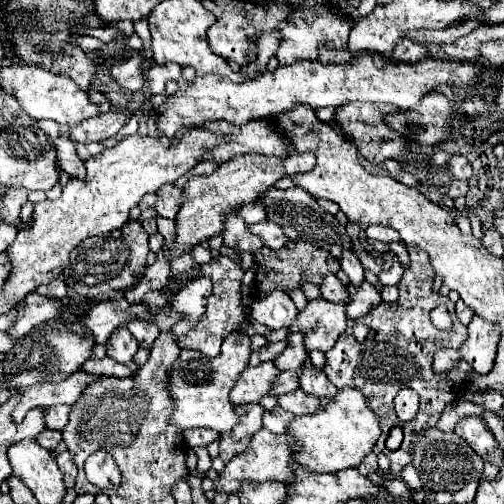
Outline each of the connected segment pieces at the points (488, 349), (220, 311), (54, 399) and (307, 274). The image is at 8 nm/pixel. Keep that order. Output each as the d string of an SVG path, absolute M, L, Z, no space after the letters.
M474 316L472 322L468 324L468 338L460 348L460 356L476 372L488 374L494 364L494 352L498 340L500 340L500 328L494 322L486 322Z
M220 256L216 262L208 262L202 264L198 268L198 272L192 274L184 274L186 278L182 280L182 276L172 274L170 282L166 286L166 292L170 296L174 296L188 280L196 280L198 276L210 276L212 278L212 294L210 294L210 306L206 308L206 312L202 314L202 320L182 338L178 338L178 344L182 348L192 348L192 350L200 350L204 356L218 356L220 354L220 344L226 338L226 334L238 330L238 326L246 320L246 306L242 304L242 294L240 294L240 284L242 284L242 268L238 262L230 260L228 256Z
M78 370L70 378L58 382L58 384L44 382L44 384L28 386L22 390L22 400L12 410L12 420L22 422L26 412L32 408L48 408L48 406L56 406L56 404L72 406L82 396L82 390L88 384L92 384L96 378L98 376L94 376L94 374L86 374L84 370Z
M290 240L280 250L262 248L262 252L256 254L256 264L258 264L258 272L256 272L256 280L252 286L254 296L266 296L268 292L278 290L278 288L284 292L290 292L292 288L300 288L302 280L310 280L312 284L320 284L322 276L326 276L330 272L336 274L340 270L338 258L334 258L324 248L318 248L318 246L314 246L310 242L302 242L302 240Z

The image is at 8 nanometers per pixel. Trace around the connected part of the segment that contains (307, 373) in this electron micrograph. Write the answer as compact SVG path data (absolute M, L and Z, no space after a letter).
M306 358L304 364L302 364L300 388L306 394L312 394L316 398L326 398L326 400L330 400L338 392L338 388L328 380L328 376L322 370L314 368L314 364L312 364L310 358Z

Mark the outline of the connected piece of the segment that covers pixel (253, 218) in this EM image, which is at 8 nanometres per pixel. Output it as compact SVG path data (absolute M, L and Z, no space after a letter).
M244 204L238 214L246 220L246 224L256 224L266 220L266 210L260 204Z

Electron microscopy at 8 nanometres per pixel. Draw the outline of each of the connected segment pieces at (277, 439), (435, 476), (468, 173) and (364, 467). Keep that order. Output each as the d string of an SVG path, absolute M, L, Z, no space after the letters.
M262 428L260 432L256 432L256 436L250 440L248 448L240 454L236 454L226 466L224 470L218 474L218 482L214 486L216 492L226 492L226 494L232 494L232 492L238 492L240 486L246 482L246 480L252 480L254 484L262 484L266 480L278 480L278 482L284 482L288 484L292 480L292 468L290 464L294 462L292 458L294 454L294 442L290 436L286 434L272 434L270 430Z
M436 426L424 428L420 430L420 434L416 434L412 452L414 452L412 464L422 480L422 488L430 492L440 492L440 490L456 492L472 478L476 478L484 468L484 460L460 436L456 436L454 432L442 432Z
M454 154L448 160L446 170L448 170L448 174L452 178L460 178L460 180L470 180L472 178L472 166L470 166L470 162L464 156L458 156L458 154Z
M370 452L366 458L364 458L364 462L358 466L358 470L364 474L364 476L370 476L370 474L374 474L374 472L378 472L378 462L376 462L376 454L374 452Z

